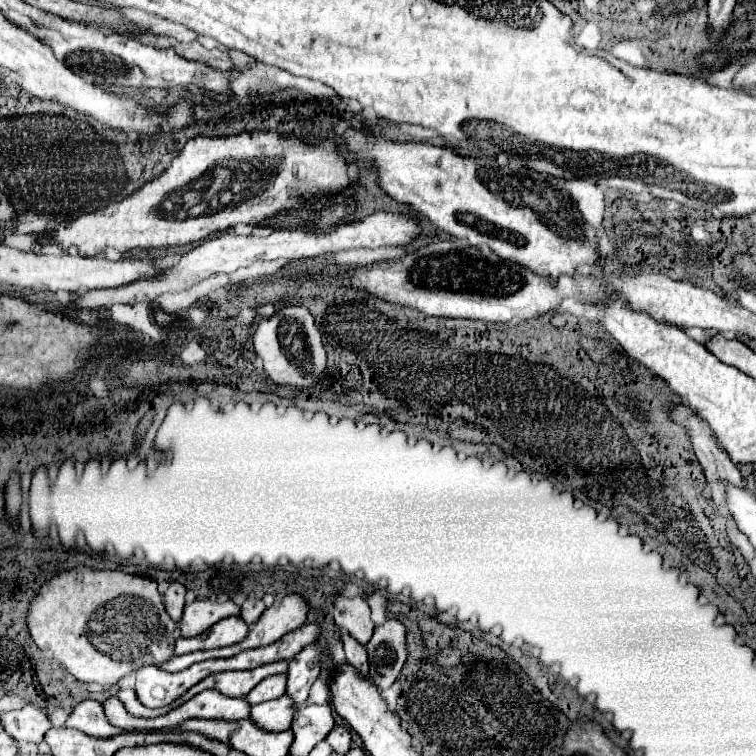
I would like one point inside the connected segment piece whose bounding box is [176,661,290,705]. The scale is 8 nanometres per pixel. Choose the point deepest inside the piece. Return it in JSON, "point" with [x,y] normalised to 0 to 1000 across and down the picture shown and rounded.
{"point":[307,903]}

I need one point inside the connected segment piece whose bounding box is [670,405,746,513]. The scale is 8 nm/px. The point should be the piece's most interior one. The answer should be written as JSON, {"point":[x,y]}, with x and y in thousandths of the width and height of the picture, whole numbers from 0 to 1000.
{"point":[952,623]}

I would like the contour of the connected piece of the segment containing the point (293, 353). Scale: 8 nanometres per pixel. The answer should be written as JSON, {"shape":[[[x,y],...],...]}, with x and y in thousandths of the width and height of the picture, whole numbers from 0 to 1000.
{"shape":[[[360,417],[344,422],[333,443],[336,467],[344,475],[349,491],[365,509],[384,509],[392,515],[413,517],[431,491],[431,462],[426,454],[426,435],[415,419],[376,419]]]}

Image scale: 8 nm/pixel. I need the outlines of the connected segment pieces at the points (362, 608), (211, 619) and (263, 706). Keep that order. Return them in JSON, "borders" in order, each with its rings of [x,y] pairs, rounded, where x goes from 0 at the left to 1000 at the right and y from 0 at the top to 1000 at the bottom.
{"borders":[[[[444,787],[442,792],[442,821],[450,832],[458,832],[474,851],[484,853],[489,848],[495,824],[489,819],[489,803],[481,790],[455,790]]],[[[259,792],[257,798],[243,803],[243,813],[235,824],[238,837],[241,837],[241,843],[259,843],[259,840],[275,835],[286,821],[307,816],[307,813],[317,813],[317,803],[307,792],[302,792],[296,798]]],[[[373,919],[362,927],[336,933],[331,951],[352,967],[378,967],[378,964],[384,964],[389,940],[392,940],[389,927],[384,927],[384,922],[378,922],[378,919]]]]}

